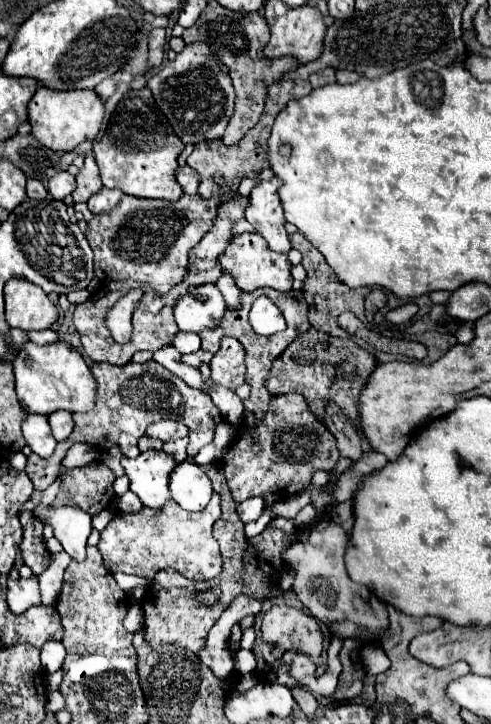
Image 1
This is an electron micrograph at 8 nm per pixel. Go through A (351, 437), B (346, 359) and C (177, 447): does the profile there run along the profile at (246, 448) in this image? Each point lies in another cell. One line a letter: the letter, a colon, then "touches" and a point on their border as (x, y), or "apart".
A: touches (334, 437)
B: touches (305, 402)
C: apart

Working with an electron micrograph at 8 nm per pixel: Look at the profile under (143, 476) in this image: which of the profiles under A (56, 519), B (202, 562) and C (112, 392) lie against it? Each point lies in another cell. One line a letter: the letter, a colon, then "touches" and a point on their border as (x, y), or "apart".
A: apart
B: touches (158, 509)
C: touches (133, 457)

